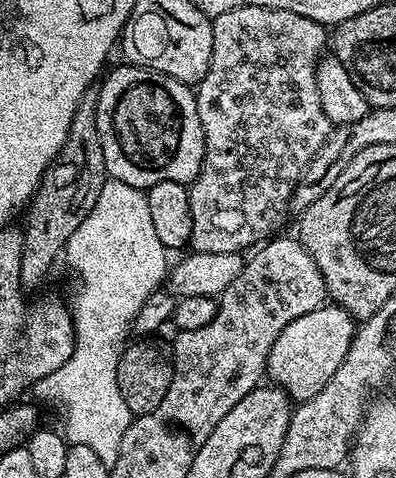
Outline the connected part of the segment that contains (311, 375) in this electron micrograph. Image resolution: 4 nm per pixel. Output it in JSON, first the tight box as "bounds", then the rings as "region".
{"bounds":[265,303,354,403],"region":[[[325,303],[318,309],[300,315],[279,332],[270,349],[265,365],[268,380],[277,388],[284,389],[287,396],[297,403],[319,395],[319,391],[327,387],[327,379],[331,379],[331,375],[335,375],[343,363],[353,342],[354,332],[353,316],[332,303]]]}

